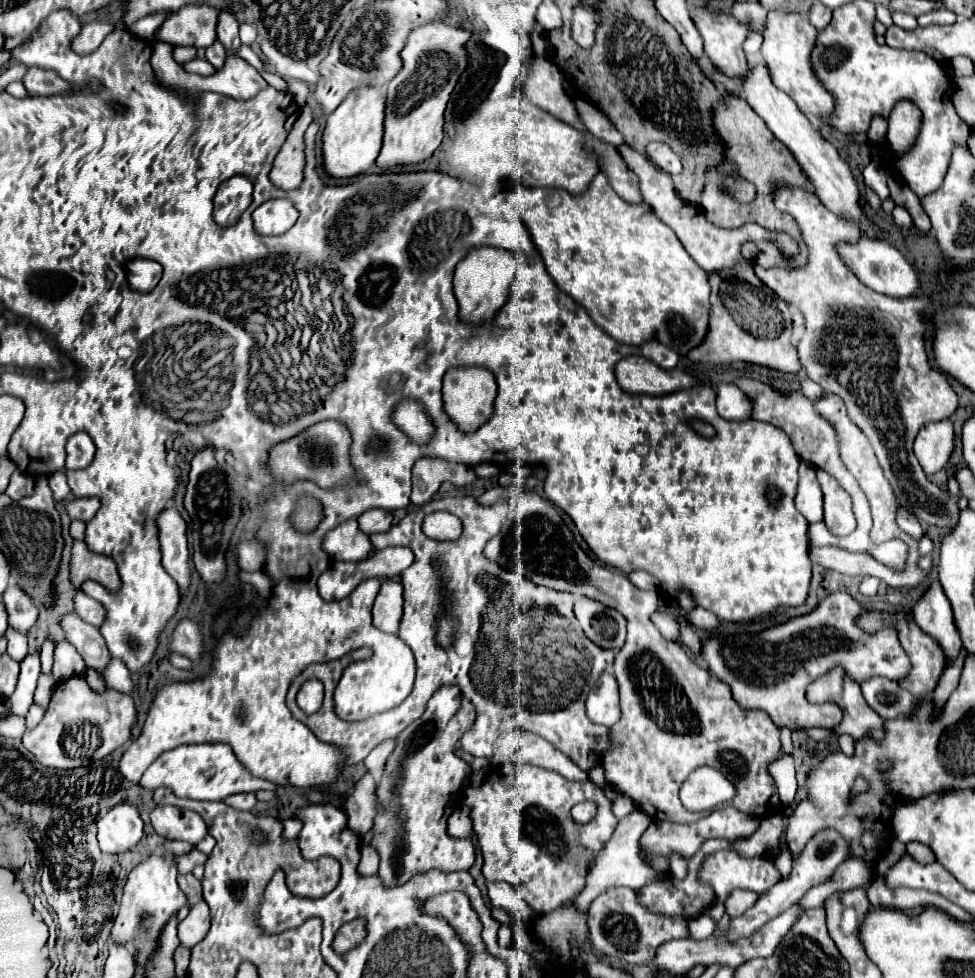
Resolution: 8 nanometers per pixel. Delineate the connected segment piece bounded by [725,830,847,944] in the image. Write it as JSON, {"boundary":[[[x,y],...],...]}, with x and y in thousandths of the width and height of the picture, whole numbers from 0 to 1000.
{"boundary":[[[844,849],[842,853],[838,853],[838,857],[832,857],[824,869],[824,873],[813,881],[813,890],[811,890],[811,896],[803,902],[797,902],[791,910],[787,910],[785,914],[778,916],[778,920],[774,922],[772,928],[768,928],[762,937],[758,939],[752,939],[750,945],[748,945],[748,951],[744,953],[744,959],[746,963],[756,963],[758,959],[766,959],[770,957],[774,951],[778,951],[785,943],[797,939],[801,933],[805,933],[809,926],[817,924],[819,918],[824,918],[824,914],[832,908],[832,906],[838,906],[838,904],[844,904],[848,902],[848,898],[856,892],[856,888],[869,877],[869,861],[856,853],[856,849]]]}

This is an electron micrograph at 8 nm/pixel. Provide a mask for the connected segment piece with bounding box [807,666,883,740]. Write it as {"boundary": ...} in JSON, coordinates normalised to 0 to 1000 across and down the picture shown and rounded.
{"boundary":[[[856,681],[848,689],[840,691],[838,695],[834,695],[830,699],[830,703],[828,703],[828,716],[830,718],[836,718],[836,720],[856,718],[865,726],[865,738],[854,746],[855,754],[859,755],[865,751],[871,751],[877,757],[881,757],[881,755],[885,755],[885,753],[891,751],[897,757],[904,757],[906,755],[906,744],[904,744],[906,742],[906,736],[904,736],[904,732],[889,722],[889,718],[883,712],[881,699],[875,693],[871,693],[863,681]]]}

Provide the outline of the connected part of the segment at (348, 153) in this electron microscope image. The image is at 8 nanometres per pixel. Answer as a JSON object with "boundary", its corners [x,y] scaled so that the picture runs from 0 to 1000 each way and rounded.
{"boundary":[[[366,90],[348,106],[342,117],[337,117],[335,129],[331,133],[331,174],[339,182],[354,184],[376,178],[385,168],[393,141],[393,106],[393,96],[389,96],[385,90]]]}

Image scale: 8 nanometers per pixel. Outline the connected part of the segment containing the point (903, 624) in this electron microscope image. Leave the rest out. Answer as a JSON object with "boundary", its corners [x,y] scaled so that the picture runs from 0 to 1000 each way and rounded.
{"boundary":[[[891,624],[887,628],[883,628],[877,636],[887,648],[897,648],[899,644],[906,642],[918,642],[922,656],[926,661],[926,665],[930,667],[932,675],[934,675],[934,687],[922,695],[922,701],[930,708],[934,708],[936,712],[951,712],[957,710],[957,706],[963,699],[963,693],[967,689],[967,685],[971,683],[971,671],[967,667],[967,663],[961,658],[961,654],[957,654],[953,648],[945,646],[945,642],[938,638],[936,632],[932,632],[930,626],[904,626],[904,624]]]}

